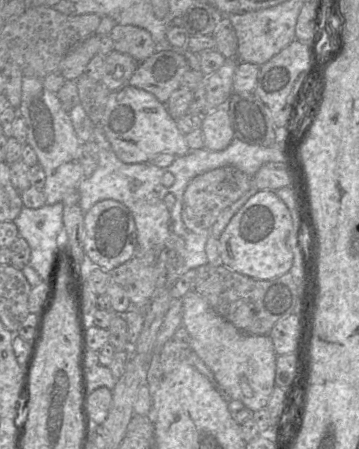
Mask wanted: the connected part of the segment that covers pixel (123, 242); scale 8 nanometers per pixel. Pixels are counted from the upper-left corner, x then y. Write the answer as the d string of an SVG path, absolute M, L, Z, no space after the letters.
M103 200L84 213L84 252L92 263L110 272L114 268L129 263L136 255L136 226L130 210L115 200Z

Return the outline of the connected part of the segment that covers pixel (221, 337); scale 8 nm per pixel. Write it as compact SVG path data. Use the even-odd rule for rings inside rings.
M195 291L183 297L183 326L191 337L191 349L213 373L228 395L255 412L267 407L275 388L277 353L269 335L246 334L216 313Z

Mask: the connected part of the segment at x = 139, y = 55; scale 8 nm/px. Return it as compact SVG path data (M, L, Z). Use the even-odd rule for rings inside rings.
M115 25L109 33L114 50L127 54L138 63L144 61L157 50L151 34L133 25Z

